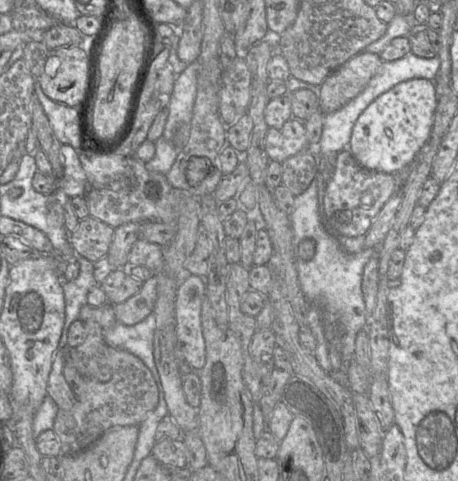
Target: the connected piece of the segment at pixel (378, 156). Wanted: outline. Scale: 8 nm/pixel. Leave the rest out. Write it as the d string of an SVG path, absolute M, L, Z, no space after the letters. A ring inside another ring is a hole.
M413 78L378 96L358 117L348 149L363 167L395 174L410 164L430 137L438 101L433 80Z

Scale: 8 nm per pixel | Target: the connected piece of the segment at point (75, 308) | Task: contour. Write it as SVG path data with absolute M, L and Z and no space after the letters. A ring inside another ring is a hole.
M76 255L80 272L72 281L63 281L65 299L65 323L58 349L67 347L68 331L72 322L77 319L83 322L90 317L92 306L87 303L87 295L91 288L99 285L94 278L94 263L83 256Z

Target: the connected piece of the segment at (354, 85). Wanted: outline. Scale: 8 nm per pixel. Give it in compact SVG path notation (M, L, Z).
M361 52L333 71L319 86L319 109L326 115L360 94L382 63L378 54Z

